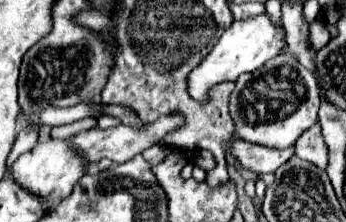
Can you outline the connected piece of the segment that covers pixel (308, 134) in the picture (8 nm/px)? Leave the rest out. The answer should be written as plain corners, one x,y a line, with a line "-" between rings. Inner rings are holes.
320,125
310,127
302,133
302,137
296,141
296,155
304,161
314,163
320,169
326,169
328,165
328,147
324,145

